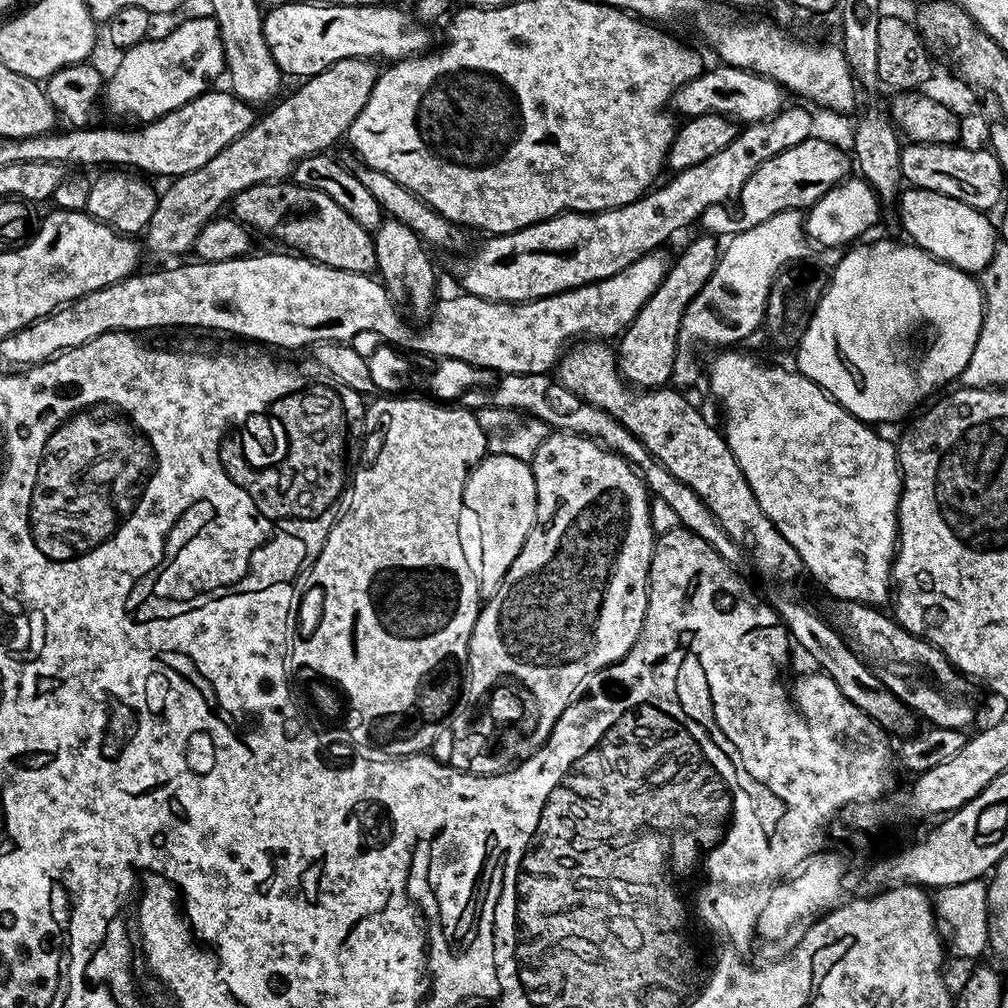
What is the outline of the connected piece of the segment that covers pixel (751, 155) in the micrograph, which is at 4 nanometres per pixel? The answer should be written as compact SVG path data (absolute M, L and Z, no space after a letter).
M785 106L775 112L769 120L758 120L754 124L741 127L737 131L734 142L726 146L726 150L718 150L718 154L710 154L698 166L690 166L686 170L676 172L669 184L661 183L639 200L612 208L608 212L562 212L560 215L538 222L529 228L517 232L501 232L487 237L488 240L469 260L460 260L456 264L456 276L465 293L483 300L500 300L504 304L525 304L527 300L547 298L571 288L581 288L584 284L593 284L599 280L610 278L626 266L638 262L638 258L655 253L671 238L675 232L683 230L687 224L695 225L700 215L710 206L732 200L746 186L746 178L762 166L762 162L770 162L774 154L782 154L782 150L790 150L790 146L798 146L798 142L813 135L812 116L804 108Z

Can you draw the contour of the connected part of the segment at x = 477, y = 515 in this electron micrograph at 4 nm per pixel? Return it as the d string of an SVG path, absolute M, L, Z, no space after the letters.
M485 455L468 473L464 509L458 518L458 542L462 542L462 554L466 554L466 563L480 584L481 597L495 594L510 566L514 566L514 558L518 558L535 521L536 483L531 463L505 455Z

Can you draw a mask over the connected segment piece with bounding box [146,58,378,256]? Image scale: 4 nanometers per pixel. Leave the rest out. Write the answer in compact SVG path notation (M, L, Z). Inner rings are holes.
M346 58L334 62L317 76L307 77L301 83L304 85L297 92L290 93L285 100L277 99L271 105L273 108L265 116L263 113L256 123L250 126L250 130L246 130L246 134L242 134L234 142L230 142L230 146L226 146L226 150L214 154L214 158L210 158L210 162L206 162L206 166L188 172L184 176L175 177L169 183L172 185L165 192L159 193L156 209L148 223L146 237L148 236L149 250L156 256L180 256L183 252L191 253L196 247L198 234L202 234L208 221L219 213L216 211L223 204L225 207L242 190L250 190L250 186L258 186L262 182L291 177L296 171L296 164L299 160L304 160L307 156L327 153L328 147L339 136L341 139L347 133L354 118L358 118L358 114L362 114L376 85L378 68L372 64L375 63L371 59Z

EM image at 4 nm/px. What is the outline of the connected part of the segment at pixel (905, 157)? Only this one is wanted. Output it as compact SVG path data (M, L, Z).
M908 142L900 149L902 154L902 174L911 187L934 190L938 194L946 194L950 198L958 198L958 202L966 202L966 206L974 206L981 210L992 210L992 207L1004 196L1004 180L1006 174L998 162L998 158L987 147L963 148L963 143L954 144L918 144Z

